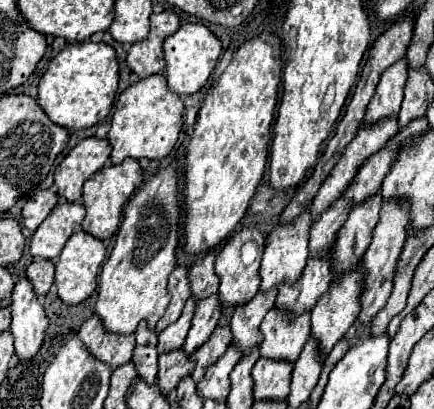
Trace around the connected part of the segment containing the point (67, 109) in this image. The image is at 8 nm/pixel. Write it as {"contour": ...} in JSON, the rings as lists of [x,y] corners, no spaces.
{"contour":[[[78,42],[64,48],[50,64],[38,84],[38,104],[48,118],[68,130],[82,130],[106,118],[116,98],[118,60],[112,46],[104,42]]]}

